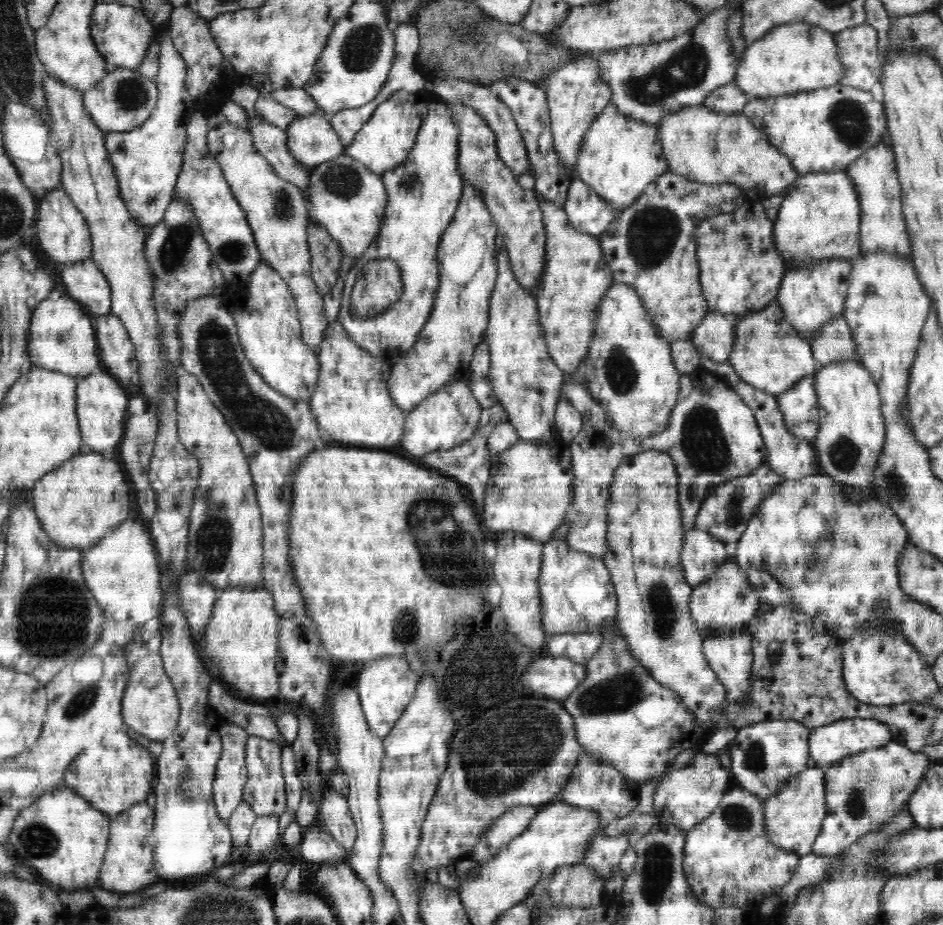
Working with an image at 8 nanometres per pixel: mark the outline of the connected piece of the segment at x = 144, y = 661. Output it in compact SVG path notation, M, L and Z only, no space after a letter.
M158 651L150 652L134 664L130 670L130 680L122 698L122 718L134 736L147 740L164 740L176 730L179 721L180 701L170 677L164 671L162 657Z

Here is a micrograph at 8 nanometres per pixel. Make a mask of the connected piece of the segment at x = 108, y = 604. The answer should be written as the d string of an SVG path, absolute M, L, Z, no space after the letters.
M128 519L117 525L95 547L83 553L81 567L86 586L96 597L106 618L132 620L139 626L152 618L160 618L164 599L160 562L146 522Z

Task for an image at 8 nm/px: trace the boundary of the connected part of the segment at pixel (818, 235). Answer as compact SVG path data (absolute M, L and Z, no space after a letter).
M847 169L800 174L784 191L773 235L785 266L803 268L812 261L854 259L861 254L860 201Z

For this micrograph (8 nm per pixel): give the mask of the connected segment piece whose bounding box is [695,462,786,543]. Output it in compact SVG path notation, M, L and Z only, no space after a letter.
M764 462L754 472L746 476L729 480L720 486L716 486L716 488L711 488L709 496L700 506L696 516L695 528L709 532L714 538L722 542L736 542L744 530L746 530L748 521L757 509L760 501L770 496L773 490L782 484L784 480L786 478L776 474L769 467L769 464Z

